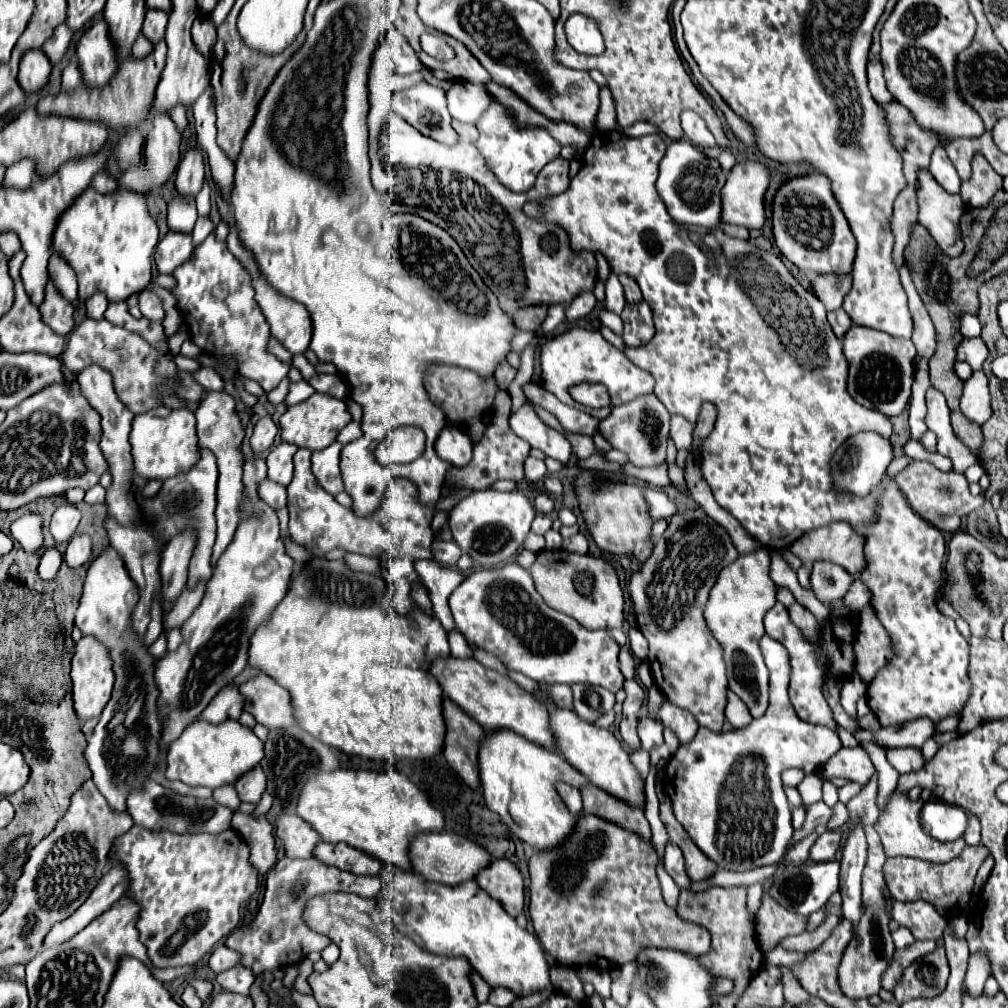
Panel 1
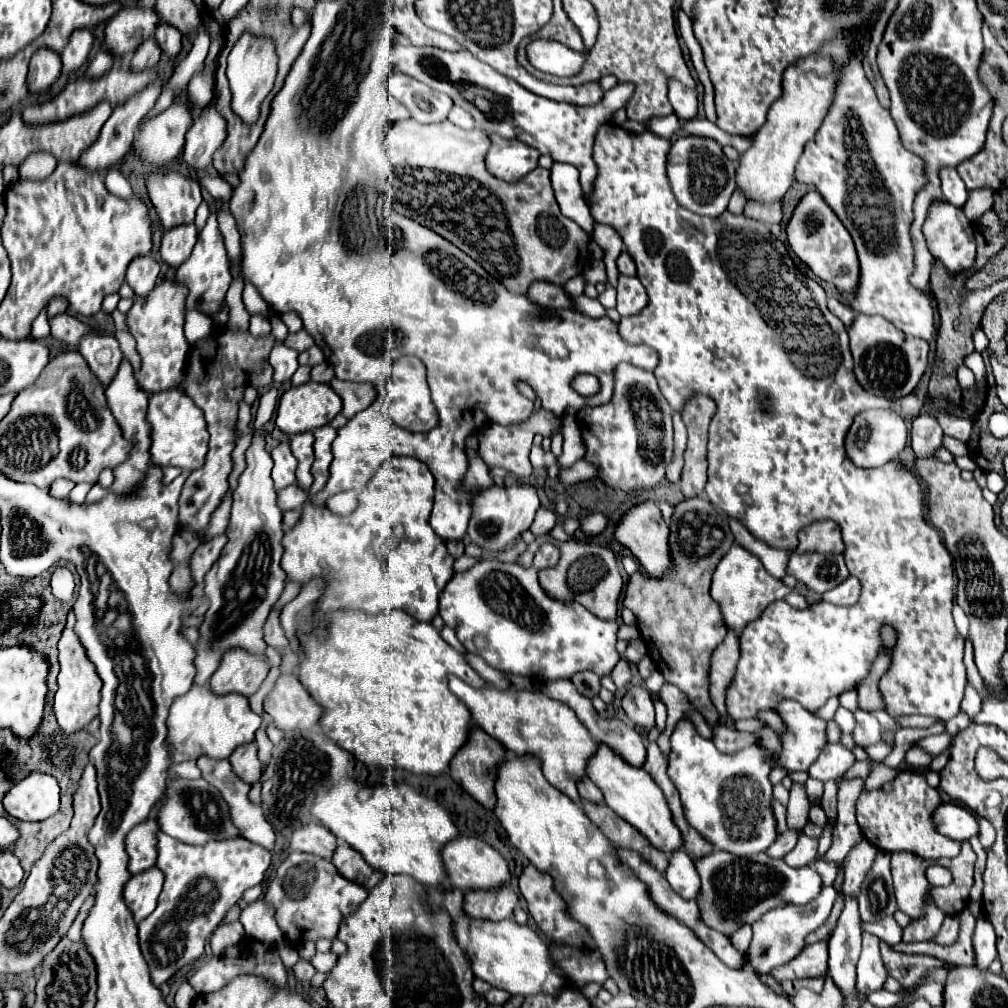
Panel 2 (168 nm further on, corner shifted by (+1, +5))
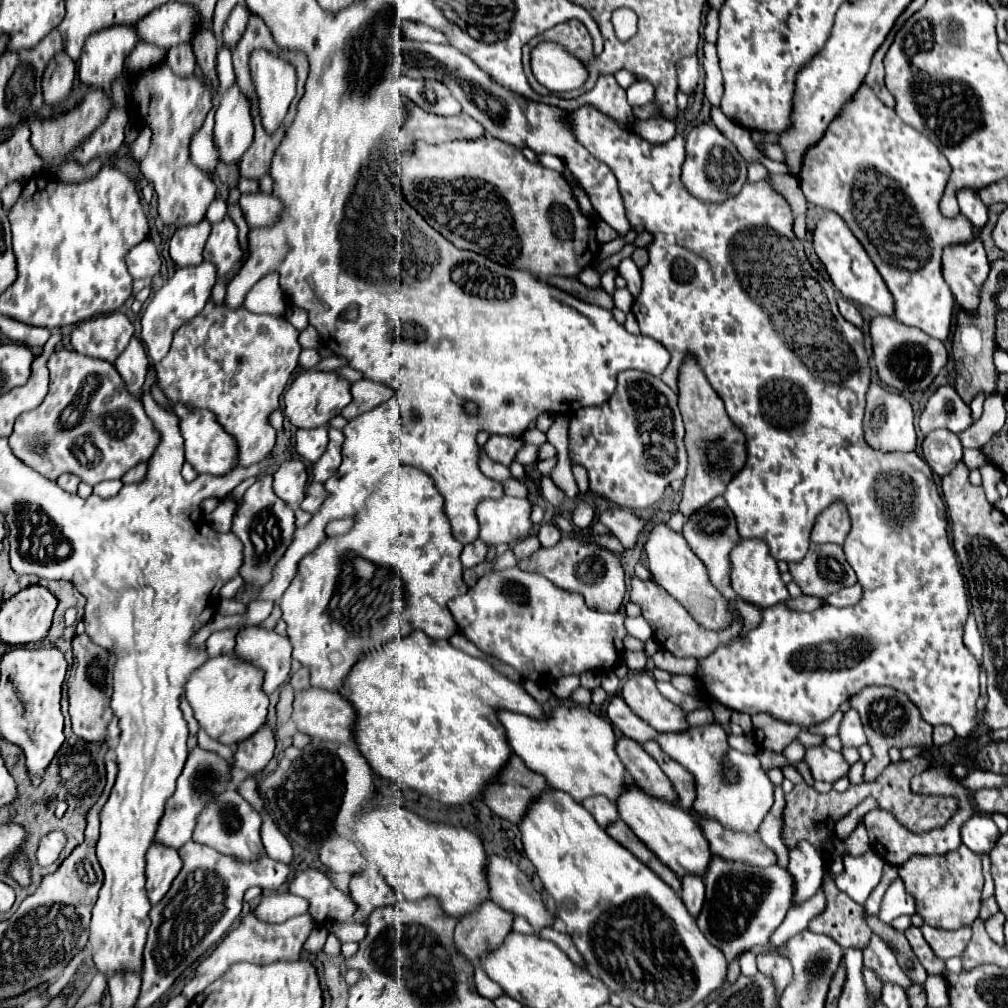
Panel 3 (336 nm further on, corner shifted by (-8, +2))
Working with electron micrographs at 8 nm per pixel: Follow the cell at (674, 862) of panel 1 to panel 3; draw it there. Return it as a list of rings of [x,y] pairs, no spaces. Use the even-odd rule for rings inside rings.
[[[685,875],[681,877],[681,899],[687,907],[687,911],[697,917],[701,907],[703,907],[703,899],[705,899],[705,883],[703,883],[703,877],[701,875]]]

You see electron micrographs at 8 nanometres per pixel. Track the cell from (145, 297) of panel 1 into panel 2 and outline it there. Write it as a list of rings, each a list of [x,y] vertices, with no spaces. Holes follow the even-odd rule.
[[[150,254],[136,256],[126,270],[126,282],[132,286],[136,296],[144,296],[156,286],[158,272],[160,272],[160,266]]]

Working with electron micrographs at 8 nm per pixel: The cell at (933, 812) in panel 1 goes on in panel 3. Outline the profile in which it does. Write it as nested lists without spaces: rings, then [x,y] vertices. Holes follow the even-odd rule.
[[[975,813],[963,827],[961,839],[975,853],[989,853],[999,837],[999,829],[989,815]]]

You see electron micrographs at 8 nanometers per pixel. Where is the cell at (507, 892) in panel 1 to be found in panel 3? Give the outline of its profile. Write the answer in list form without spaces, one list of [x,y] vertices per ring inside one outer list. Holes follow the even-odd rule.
[[[485,899],[473,913],[459,919],[455,927],[455,947],[477,965],[481,953],[501,945],[505,935],[513,929],[513,919],[511,913],[505,913],[505,909]]]

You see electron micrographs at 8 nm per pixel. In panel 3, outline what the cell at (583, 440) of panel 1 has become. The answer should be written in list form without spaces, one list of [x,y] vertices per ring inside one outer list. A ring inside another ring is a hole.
[[[489,435],[485,443],[485,451],[493,461],[499,461],[503,465],[511,465],[515,461],[515,453],[525,447],[525,441],[517,435]]]

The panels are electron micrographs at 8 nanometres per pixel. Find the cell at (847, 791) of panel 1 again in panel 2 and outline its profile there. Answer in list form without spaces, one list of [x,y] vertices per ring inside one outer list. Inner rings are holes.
[[[908,768],[896,776],[892,786],[894,788],[888,794],[884,794],[882,790],[860,794],[856,804],[856,814],[864,838],[870,844],[874,844],[878,850],[888,854],[906,850],[926,860],[954,858],[960,852],[960,842],[952,842],[950,838],[942,836],[932,822],[934,810],[942,803],[940,792],[928,786],[920,770],[908,770]]]

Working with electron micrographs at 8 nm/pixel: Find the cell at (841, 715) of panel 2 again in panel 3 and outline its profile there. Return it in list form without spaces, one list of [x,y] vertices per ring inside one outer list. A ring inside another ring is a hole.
[[[837,711],[828,720],[813,725],[809,731],[813,734],[821,734],[825,737],[839,737],[839,725],[841,725],[841,719],[843,719],[843,713]]]

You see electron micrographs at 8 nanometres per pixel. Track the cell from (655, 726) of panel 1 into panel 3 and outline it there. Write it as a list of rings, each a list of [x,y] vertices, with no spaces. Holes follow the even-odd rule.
[[[635,673],[629,677],[623,683],[621,697],[635,715],[657,731],[685,731],[689,727],[685,713],[659,693],[651,673]]]

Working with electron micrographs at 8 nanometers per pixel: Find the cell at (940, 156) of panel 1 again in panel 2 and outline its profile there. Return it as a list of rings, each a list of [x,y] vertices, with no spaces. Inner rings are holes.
[[[944,168],[940,172],[940,180],[942,180],[944,200],[956,208],[962,208],[968,200],[968,190],[966,190],[962,178],[958,176],[956,168]]]

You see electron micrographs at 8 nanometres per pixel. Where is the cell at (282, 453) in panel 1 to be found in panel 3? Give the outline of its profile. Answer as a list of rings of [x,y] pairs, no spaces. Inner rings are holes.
[[[289,459],[281,463],[281,467],[277,469],[273,489],[289,507],[297,507],[305,497],[305,483],[307,483],[305,463],[299,459]]]

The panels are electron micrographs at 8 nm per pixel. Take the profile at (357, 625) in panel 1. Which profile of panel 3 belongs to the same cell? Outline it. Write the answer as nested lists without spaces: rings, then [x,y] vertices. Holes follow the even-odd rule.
[[[421,631],[387,641],[381,649],[373,649],[373,653],[361,657],[349,671],[349,677],[345,677],[343,689],[357,715],[353,739],[371,769],[385,779],[421,791],[445,805],[479,799],[483,785],[497,775],[509,759],[505,729],[495,715],[497,707],[531,717],[541,717],[543,713],[541,705],[519,683],[509,681],[483,659],[475,659],[455,649],[449,641],[433,641]]]

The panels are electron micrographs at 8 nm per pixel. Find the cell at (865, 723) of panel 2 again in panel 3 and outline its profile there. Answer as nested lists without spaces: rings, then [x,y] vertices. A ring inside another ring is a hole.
[[[849,709],[841,721],[841,729],[839,729],[839,737],[843,741],[845,747],[861,747],[867,745],[865,741],[865,731],[861,725],[861,717],[857,717],[855,709]]]

